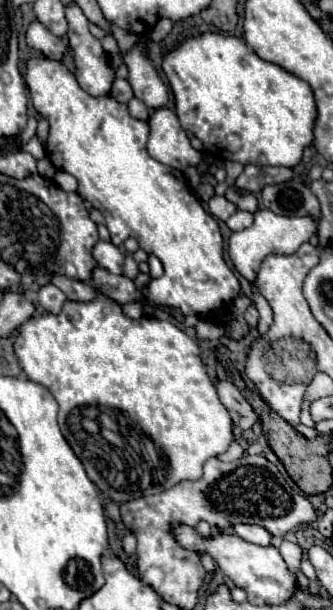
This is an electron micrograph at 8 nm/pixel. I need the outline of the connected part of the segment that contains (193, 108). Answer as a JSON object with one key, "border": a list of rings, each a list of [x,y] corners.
{"border":[[[204,32],[204,34],[198,34],[198,36],[190,36],[184,42],[180,42],[178,48],[174,48],[174,50],[170,50],[170,52],[166,52],[162,56],[162,70],[168,76],[170,88],[174,92],[176,114],[178,114],[180,126],[186,132],[192,132],[196,138],[200,138],[204,148],[208,152],[212,152],[214,156],[222,158],[222,160],[234,160],[234,162],[240,162],[240,164],[258,164],[258,166],[266,166],[268,164],[268,166],[288,166],[288,168],[292,168],[292,166],[300,164],[302,150],[312,144],[312,126],[314,126],[314,118],[316,118],[316,104],[314,104],[314,94],[312,94],[310,84],[300,80],[298,76],[286,72],[278,64],[272,64],[272,62],[266,62],[266,60],[258,58],[254,54],[254,50],[250,50],[246,46],[246,42],[236,38],[236,36],[224,36],[220,32]]]}

